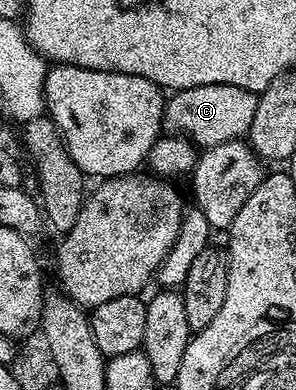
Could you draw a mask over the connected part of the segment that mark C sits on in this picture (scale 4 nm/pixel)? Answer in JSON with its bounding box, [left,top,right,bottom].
[162,84,259,149]

